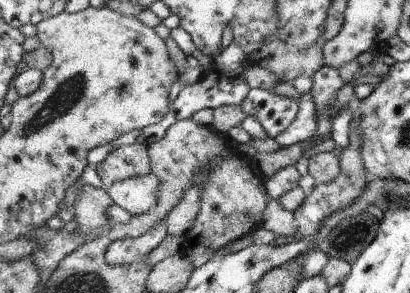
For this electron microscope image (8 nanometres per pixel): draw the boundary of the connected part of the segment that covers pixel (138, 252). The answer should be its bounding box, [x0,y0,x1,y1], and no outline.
[105,220,167,266]

